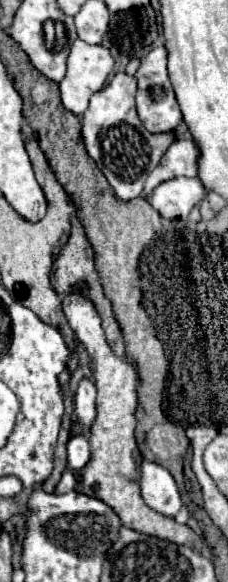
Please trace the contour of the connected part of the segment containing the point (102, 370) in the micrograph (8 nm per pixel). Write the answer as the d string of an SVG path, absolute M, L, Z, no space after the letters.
M70 293L62 299L64 315L80 339L80 343L86 347L90 353L90 367L96 379L96 389L98 389L98 399L96 399L96 411L98 417L94 421L94 427L90 429L90 449L92 449L92 459L86 467L78 471L64 471L60 483L56 485L56 495L68 493L68 491L78 491L90 497L98 497L104 503L108 503L118 517L122 519L124 527L130 527L134 531L154 535L172 543L182 543L188 547L194 547L194 551L200 551L204 541L188 527L176 523L172 517L166 517L154 509L150 509L142 495L140 495L140 451L136 445L134 429L136 429L136 405L138 405L138 373L134 365L128 359L120 359L112 353L104 329L102 329L102 319L98 311L94 309L94 303L88 297L82 297L78 293Z

